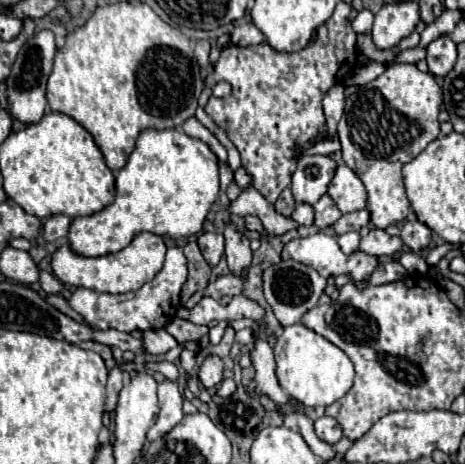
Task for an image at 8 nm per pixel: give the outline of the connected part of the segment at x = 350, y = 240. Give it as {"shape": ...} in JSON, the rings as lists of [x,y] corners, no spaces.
{"shape":[[[350,231],[350,233],[340,235],[340,237],[338,237],[338,245],[340,245],[340,249],[342,249],[344,253],[354,253],[354,251],[358,251],[358,247],[360,247],[360,233]]]}

